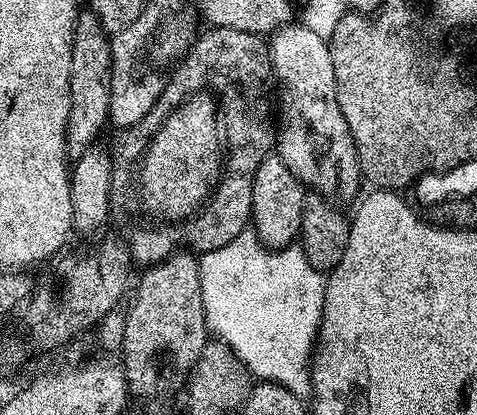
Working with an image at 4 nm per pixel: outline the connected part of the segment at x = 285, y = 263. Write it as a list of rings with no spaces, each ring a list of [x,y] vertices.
[[[245,229],[226,245],[203,252],[198,259],[202,301],[208,330],[224,343],[251,373],[253,380],[277,383],[301,397],[312,393],[312,357],[318,342],[318,328],[324,308],[326,279],[306,261],[298,245],[273,249],[265,245],[255,231]]]

